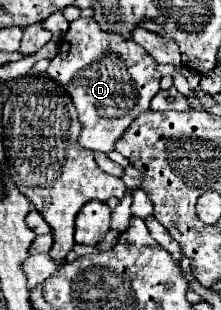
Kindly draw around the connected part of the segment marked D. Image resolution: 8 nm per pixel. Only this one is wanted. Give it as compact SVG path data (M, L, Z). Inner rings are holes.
M78 18L70 22L68 32L60 38L60 52L54 56L50 62L46 76L54 82L58 82L64 92L72 98L76 110L78 110L78 120L82 124L82 132L78 136L78 144L86 150L98 150L98 152L110 152L114 146L114 140L122 136L122 130L130 126L130 122L146 112L150 106L150 100L160 92L160 74L158 74L158 62L134 40L124 40L118 34L102 34L98 30L98 24L92 18Z

